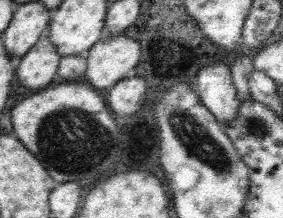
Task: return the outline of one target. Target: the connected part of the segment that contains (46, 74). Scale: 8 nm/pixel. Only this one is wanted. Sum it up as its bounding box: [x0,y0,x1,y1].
[16,34,61,91]

